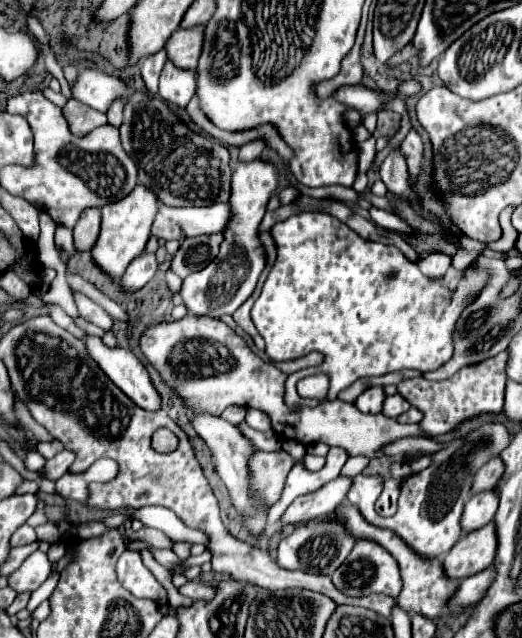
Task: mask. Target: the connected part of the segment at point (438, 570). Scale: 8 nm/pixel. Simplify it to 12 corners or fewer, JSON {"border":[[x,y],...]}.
{"border":[[356,505],[328,519],[398,561],[398,607],[436,619],[460,581],[434,557],[420,557],[394,531],[368,523]]}

